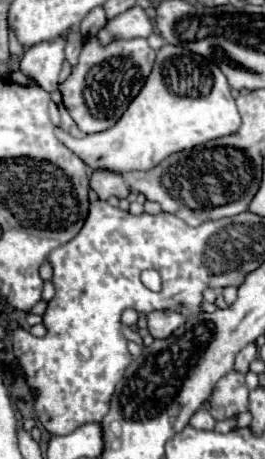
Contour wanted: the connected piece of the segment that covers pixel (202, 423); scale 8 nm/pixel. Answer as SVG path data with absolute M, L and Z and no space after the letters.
M201 408L201 410L197 410L197 412L191 416L189 424L191 424L193 428L197 428L197 430L213 430L215 420L213 420L213 416L211 416L207 410Z

